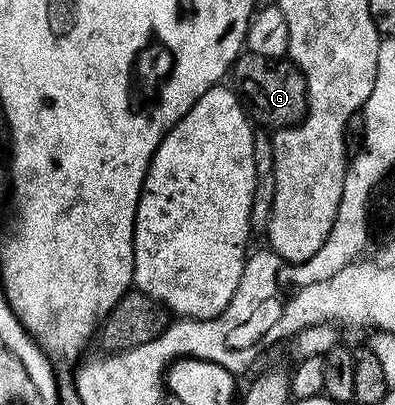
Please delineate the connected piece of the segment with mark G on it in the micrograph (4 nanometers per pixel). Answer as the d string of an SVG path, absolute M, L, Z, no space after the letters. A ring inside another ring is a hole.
M241 52L230 70L230 81L235 92L242 98L247 112L257 122L260 120L262 124L269 125L269 127L264 126L269 130L275 131L299 125L308 116L306 79L291 60Z

